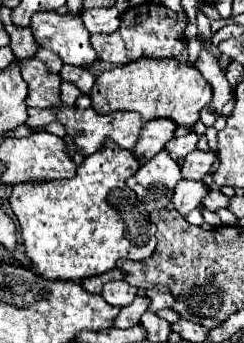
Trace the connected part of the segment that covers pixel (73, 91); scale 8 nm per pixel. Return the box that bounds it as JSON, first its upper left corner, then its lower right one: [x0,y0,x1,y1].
[60,82,82,108]

